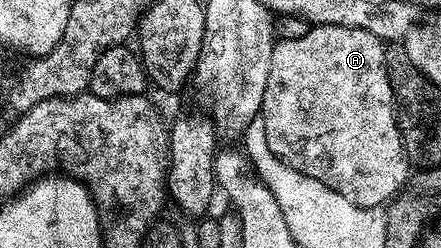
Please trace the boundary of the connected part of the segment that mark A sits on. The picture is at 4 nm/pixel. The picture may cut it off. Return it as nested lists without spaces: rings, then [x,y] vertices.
[[[310,25],[309,31],[299,40],[274,41],[271,52],[271,72],[267,72],[267,88],[263,91],[263,104],[260,115],[263,120],[263,128],[267,128],[267,144],[275,156],[279,156],[291,168],[327,184],[339,196],[347,196],[351,204],[360,206],[385,206],[390,200],[402,193],[405,181],[408,180],[411,163],[405,157],[405,145],[401,140],[401,133],[397,128],[397,108],[393,105],[393,93],[385,67],[385,46],[380,38],[371,36],[371,32],[363,32],[359,28],[347,28],[346,26],[318,26]]]

